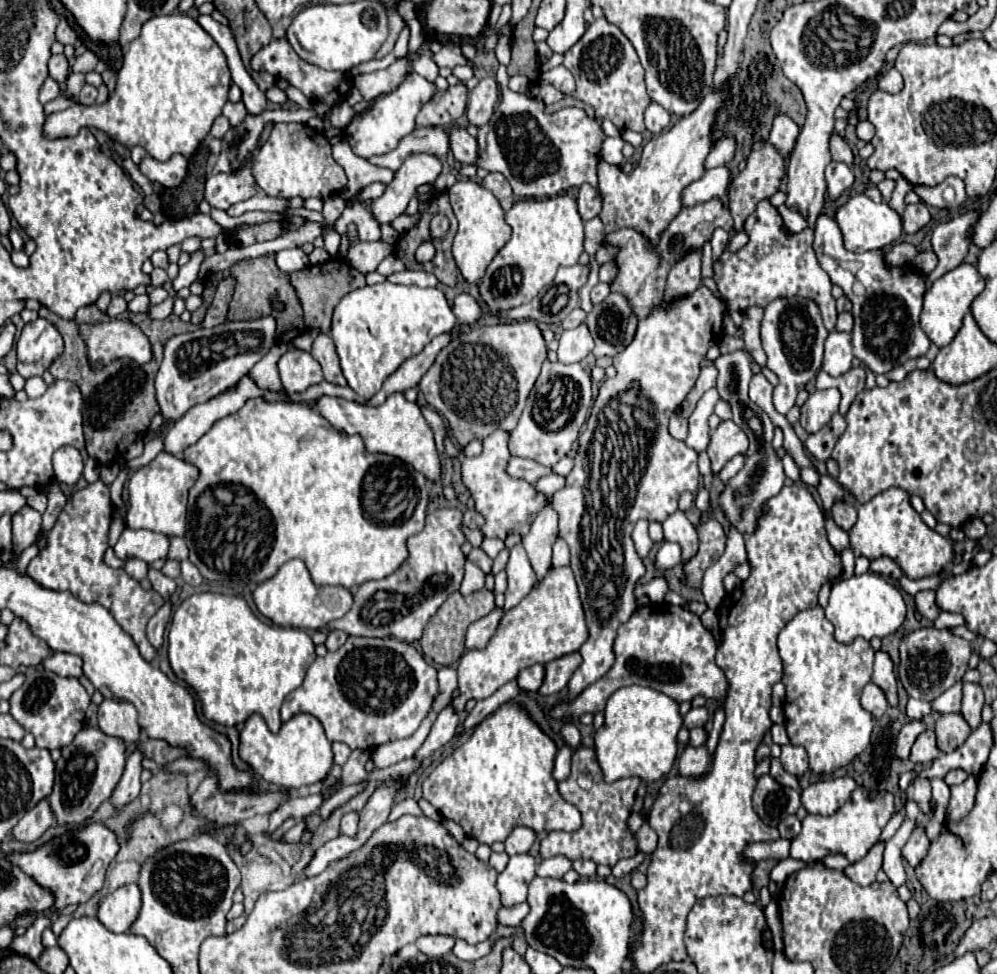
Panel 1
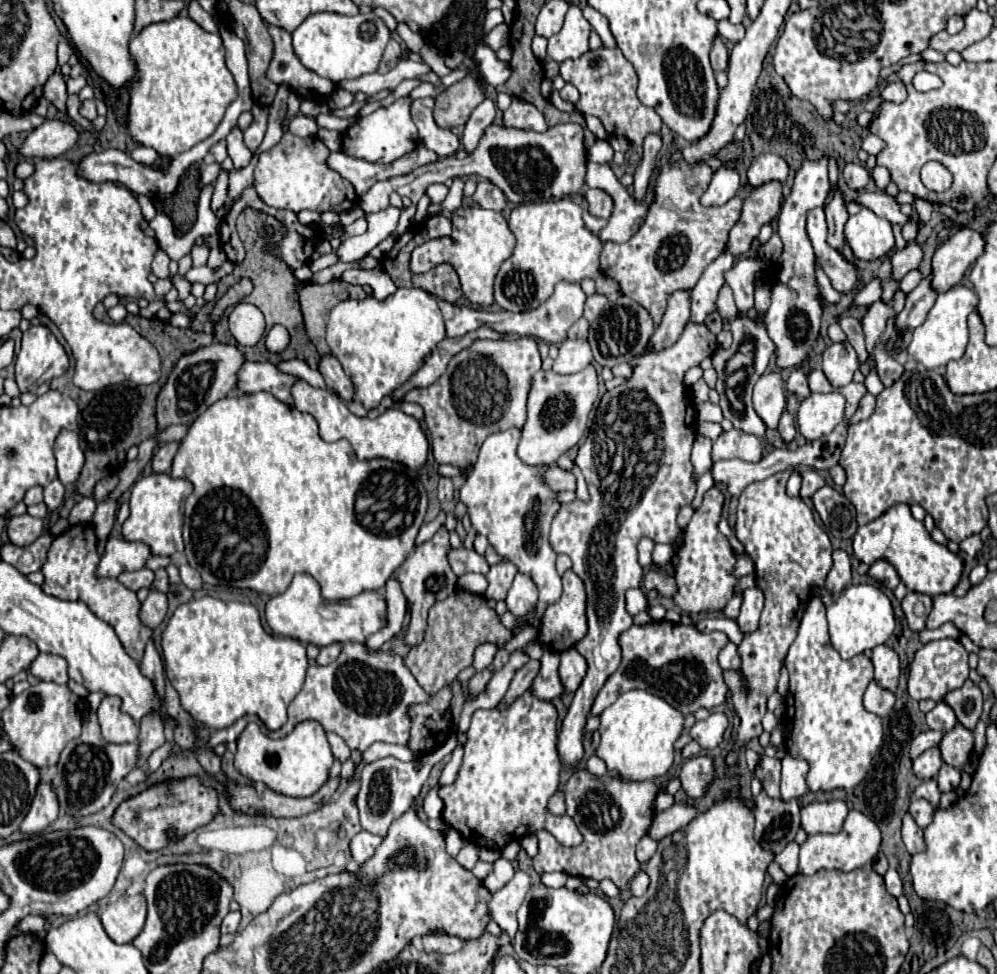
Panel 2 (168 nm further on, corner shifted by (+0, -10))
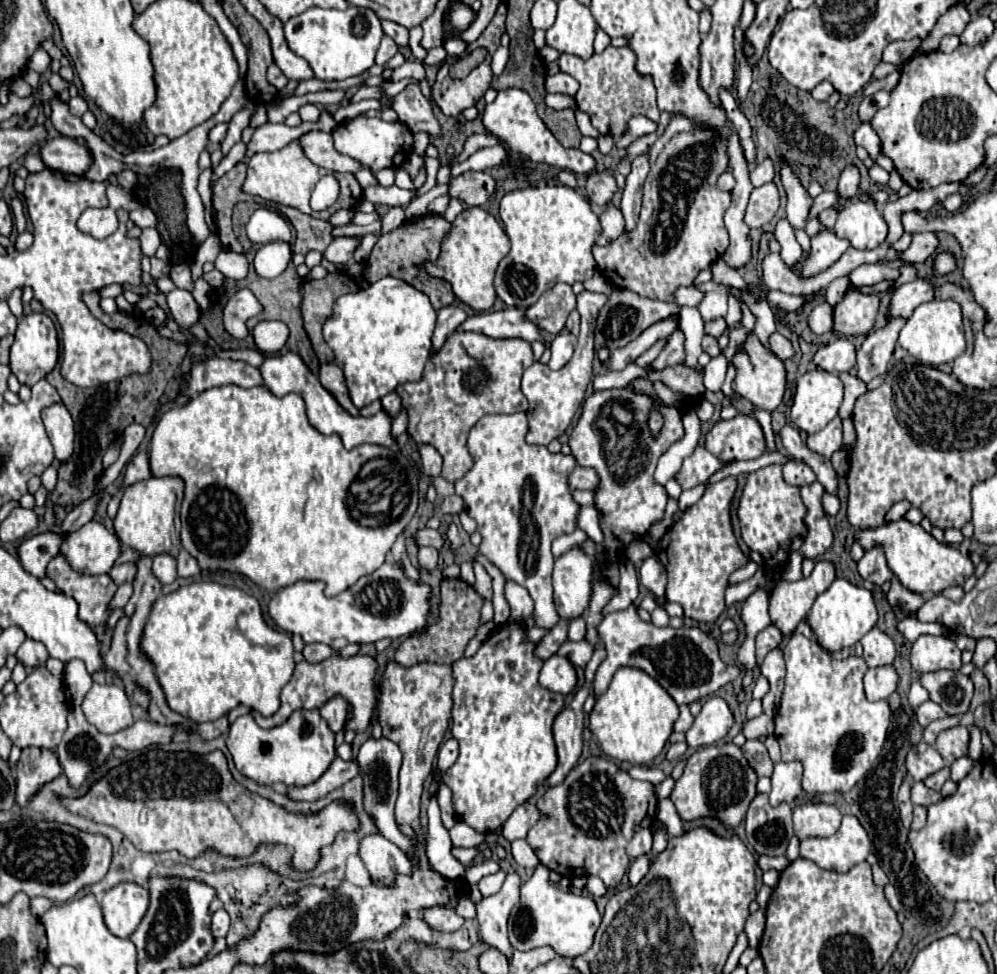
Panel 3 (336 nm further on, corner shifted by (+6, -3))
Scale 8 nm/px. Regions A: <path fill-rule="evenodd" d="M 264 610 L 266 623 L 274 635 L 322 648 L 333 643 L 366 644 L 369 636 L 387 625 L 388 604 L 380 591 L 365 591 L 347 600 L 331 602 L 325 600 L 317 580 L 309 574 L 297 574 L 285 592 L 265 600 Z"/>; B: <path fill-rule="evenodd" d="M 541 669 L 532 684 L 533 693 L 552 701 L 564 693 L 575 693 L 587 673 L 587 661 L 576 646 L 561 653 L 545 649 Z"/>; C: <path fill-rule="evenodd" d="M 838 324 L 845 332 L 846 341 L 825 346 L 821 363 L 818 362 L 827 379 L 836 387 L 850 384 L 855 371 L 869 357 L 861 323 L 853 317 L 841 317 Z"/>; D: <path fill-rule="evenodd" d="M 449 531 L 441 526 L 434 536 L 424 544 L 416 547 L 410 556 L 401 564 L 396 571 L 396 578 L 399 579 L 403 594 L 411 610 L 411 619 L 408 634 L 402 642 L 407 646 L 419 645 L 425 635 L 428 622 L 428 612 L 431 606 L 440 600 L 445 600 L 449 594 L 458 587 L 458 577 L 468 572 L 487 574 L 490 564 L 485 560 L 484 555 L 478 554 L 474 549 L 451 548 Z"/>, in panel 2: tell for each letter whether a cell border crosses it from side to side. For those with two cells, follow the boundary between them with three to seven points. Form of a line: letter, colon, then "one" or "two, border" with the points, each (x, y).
A: one
B: two, border (560, 653), (557, 671), (564, 692)
C: two, border (845, 341), (854, 349), (860, 363)
D: two, border (451, 548), (446, 554), (446, 558), (450, 569), (457, 577)

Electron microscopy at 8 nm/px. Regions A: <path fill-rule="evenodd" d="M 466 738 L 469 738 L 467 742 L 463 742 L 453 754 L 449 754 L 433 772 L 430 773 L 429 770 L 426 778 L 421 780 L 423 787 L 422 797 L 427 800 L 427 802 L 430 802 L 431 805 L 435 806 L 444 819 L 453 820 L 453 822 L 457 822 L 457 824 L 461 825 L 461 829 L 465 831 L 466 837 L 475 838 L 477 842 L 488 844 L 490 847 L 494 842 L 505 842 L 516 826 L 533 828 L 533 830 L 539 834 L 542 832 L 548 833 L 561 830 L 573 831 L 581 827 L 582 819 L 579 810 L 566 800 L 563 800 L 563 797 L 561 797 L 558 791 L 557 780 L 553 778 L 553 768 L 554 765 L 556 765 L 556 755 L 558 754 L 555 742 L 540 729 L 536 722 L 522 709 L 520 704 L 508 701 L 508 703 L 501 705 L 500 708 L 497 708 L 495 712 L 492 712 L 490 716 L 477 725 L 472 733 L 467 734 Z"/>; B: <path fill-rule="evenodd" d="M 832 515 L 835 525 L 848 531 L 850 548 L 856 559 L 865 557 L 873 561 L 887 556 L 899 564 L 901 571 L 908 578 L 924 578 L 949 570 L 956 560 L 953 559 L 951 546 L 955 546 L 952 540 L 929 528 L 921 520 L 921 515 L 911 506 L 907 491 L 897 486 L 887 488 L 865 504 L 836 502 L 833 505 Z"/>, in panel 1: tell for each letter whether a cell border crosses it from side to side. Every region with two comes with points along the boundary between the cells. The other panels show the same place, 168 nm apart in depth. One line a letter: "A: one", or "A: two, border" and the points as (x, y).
A: one
B: two, border (856, 505), (856, 520), (848, 530)

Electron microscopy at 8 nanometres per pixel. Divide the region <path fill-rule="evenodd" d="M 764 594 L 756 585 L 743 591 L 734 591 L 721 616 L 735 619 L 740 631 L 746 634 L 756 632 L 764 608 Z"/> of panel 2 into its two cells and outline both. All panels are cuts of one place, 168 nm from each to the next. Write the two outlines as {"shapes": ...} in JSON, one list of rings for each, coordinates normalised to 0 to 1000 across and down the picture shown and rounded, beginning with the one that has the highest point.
{"shapes":[[[[758,601],[755,604],[745,606],[744,610],[744,622],[738,639],[746,652],[754,651],[754,649],[758,649],[761,645],[767,614],[764,606]]],[[[736,607],[735,613],[730,616],[726,626],[723,629],[723,632],[737,636],[740,634],[742,630],[742,624],[744,622],[745,610],[744,607]]]]}

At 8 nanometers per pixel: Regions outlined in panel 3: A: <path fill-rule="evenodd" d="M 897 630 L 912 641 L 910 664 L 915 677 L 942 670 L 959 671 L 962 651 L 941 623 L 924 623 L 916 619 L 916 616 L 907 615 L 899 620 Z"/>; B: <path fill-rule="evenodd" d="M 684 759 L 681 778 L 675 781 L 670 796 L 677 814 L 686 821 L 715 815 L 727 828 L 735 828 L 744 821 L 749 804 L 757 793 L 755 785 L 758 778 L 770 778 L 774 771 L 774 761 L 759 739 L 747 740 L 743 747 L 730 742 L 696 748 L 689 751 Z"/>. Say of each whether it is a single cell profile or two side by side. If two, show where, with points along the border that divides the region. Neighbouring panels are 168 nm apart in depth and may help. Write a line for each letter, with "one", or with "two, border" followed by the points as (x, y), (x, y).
A: two, border (948, 635), (926, 633), (921, 634), (912, 642)
B: two, border (740, 747), (748, 765), (757, 778)

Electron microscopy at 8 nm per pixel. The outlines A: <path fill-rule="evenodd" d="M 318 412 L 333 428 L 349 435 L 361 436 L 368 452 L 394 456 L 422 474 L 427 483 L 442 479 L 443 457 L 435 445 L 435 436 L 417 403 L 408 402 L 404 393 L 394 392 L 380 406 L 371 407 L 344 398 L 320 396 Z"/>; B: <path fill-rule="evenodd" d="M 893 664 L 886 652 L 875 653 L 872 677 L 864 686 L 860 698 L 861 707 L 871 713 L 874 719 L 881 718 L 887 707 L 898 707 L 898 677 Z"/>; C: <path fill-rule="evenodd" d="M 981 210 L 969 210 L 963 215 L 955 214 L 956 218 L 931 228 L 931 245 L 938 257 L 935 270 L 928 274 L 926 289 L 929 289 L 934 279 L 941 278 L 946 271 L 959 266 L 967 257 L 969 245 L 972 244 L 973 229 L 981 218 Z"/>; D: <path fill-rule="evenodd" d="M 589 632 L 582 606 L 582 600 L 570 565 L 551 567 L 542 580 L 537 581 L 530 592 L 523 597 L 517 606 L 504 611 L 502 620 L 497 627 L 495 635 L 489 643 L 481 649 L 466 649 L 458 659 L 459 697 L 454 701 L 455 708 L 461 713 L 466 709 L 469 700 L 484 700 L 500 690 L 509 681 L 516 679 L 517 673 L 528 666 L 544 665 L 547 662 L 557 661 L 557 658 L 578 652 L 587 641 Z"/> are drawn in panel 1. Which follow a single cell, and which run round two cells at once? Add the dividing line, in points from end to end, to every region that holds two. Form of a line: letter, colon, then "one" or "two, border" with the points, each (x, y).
A: one
B: two, border (870, 682), (872, 681), (882, 691), (889, 706)
C: one
D: one

